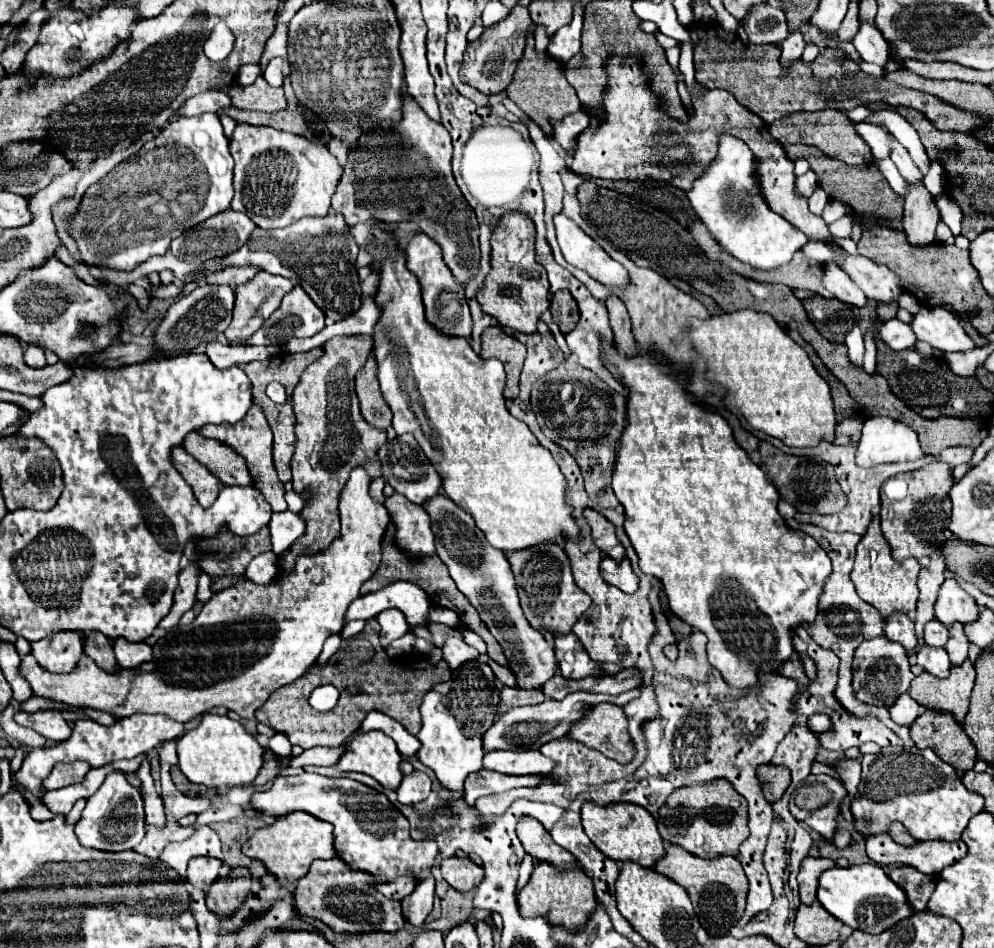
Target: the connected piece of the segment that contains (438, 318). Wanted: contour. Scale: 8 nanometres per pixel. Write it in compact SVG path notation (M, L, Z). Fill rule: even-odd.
M417 232L409 240L405 252L407 252L407 268L411 272L415 272L415 276L419 278L419 284L421 284L427 320L449 336L467 336L469 338L471 336L471 312L469 312L469 306L467 306L465 294L463 294L463 286L459 286L455 282L451 270L443 262L441 246L437 246L437 242L433 242L425 234Z

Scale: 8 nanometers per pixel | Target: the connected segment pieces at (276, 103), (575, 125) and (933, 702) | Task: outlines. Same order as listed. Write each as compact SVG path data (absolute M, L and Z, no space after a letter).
M259 76L251 86L227 86L225 92L231 96L233 106L241 110L261 110L261 112L277 112L285 110L287 102L281 86L269 86L263 76Z
M577 110L573 114L569 114L567 118L563 118L561 122L555 124L555 134L553 138L565 148L569 150L575 142L575 138L587 128L589 124L589 114L585 110Z
M965 660L961 666L953 666L949 678L933 678L933 674L921 672L909 688L909 694L923 706L951 712L957 722L963 722L969 708L969 694L975 682L975 664Z

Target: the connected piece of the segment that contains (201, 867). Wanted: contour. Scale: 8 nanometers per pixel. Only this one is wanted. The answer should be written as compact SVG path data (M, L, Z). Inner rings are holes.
M191 858L187 868L187 880L195 888L207 892L211 882L221 876L221 866L223 862L219 858Z

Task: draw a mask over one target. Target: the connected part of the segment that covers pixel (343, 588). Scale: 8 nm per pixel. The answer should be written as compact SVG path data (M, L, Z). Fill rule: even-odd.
M357 468L351 472L339 500L341 512L341 534L331 542L331 546L315 556L299 556L295 570L277 576L271 586L259 586L255 582L243 582L231 590L213 594L213 598L203 606L197 618L187 626L177 626L169 634L157 640L153 646L153 662L139 668L117 668L117 672L105 672L87 654L69 674L53 674L43 666L37 666L33 654L25 654L19 666L19 674L31 684L33 696L43 696L53 702L69 706L87 706L117 718L131 714L165 714L177 722L189 722L191 718L209 712L215 706L225 706L237 712L241 718L255 718L255 710L265 704L265 700L277 688L295 682L307 672L307 668L319 658L323 642L343 630L345 610L359 596L359 588L365 580L373 576L381 562L381 538L389 524L389 512L383 504L377 504L369 496L371 476Z

